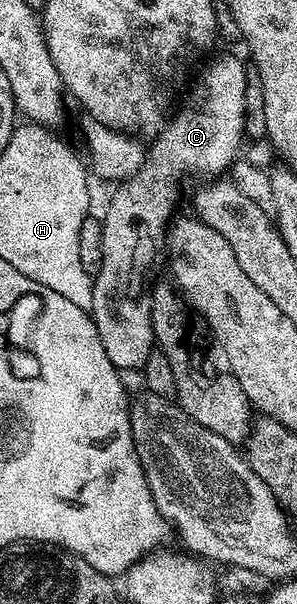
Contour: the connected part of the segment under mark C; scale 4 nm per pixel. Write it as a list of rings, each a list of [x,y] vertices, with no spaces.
[[[228,54],[220,58],[200,79],[192,90],[192,95],[184,102],[180,111],[171,115],[164,129],[156,135],[147,151],[142,168],[134,172],[134,176],[124,179],[115,187],[108,207],[102,213],[102,268],[94,276],[94,300],[92,301],[92,323],[98,328],[98,336],[102,336],[102,348],[106,348],[106,356],[121,372],[139,371],[146,364],[154,349],[152,336],[152,303],[146,293],[149,285],[148,273],[155,266],[165,265],[166,247],[170,223],[177,213],[176,201],[180,198],[180,177],[183,174],[197,174],[200,180],[208,180],[229,169],[236,162],[240,153],[240,141],[245,141],[243,126],[243,108],[247,86],[246,66],[234,55]]]

